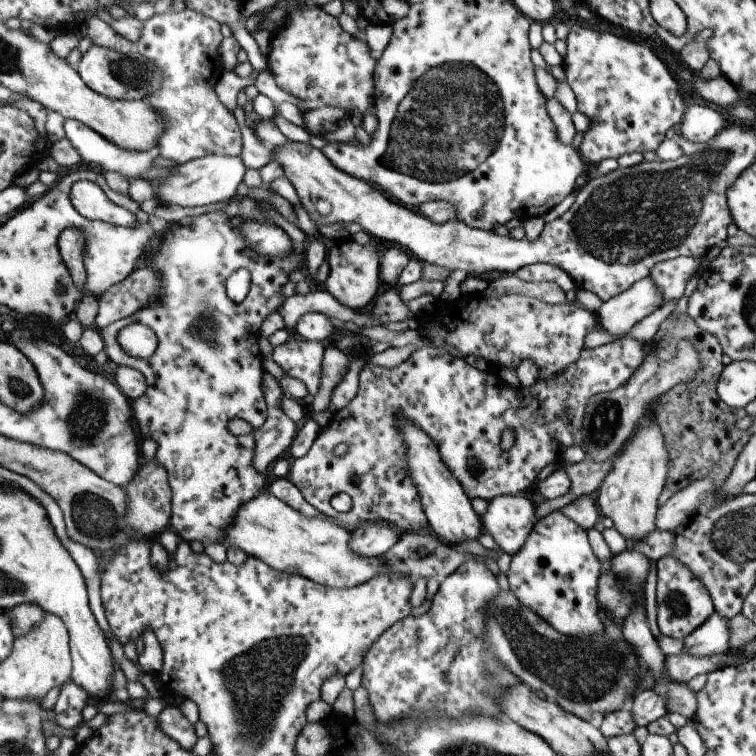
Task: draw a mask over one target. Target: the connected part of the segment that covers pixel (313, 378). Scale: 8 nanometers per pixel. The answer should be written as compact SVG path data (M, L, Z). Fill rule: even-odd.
M293 334L284 344L274 347L272 358L289 377L299 378L315 396L321 388L321 366L326 346L321 341L307 341Z

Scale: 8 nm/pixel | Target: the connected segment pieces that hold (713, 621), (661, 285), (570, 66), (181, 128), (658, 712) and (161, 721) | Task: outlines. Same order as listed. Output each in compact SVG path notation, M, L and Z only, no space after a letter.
M713 611L703 624L681 640L680 652L692 657L721 655L730 649L728 632L728 620Z
M677 257L654 264L653 270L650 271L650 277L656 289L661 293L664 303L683 297L683 288L685 288L689 278L695 274L703 257L697 259Z
M574 24L568 39L568 53L563 58L568 83L578 98L578 112L592 120L589 130L583 134L579 152L595 165L603 158L616 159L625 152L654 151L664 139L665 132L681 120L685 106L683 98L677 92L677 79L667 71L665 64L643 44L631 44L625 38L619 38L611 32L599 32L591 26Z
M170 7L166 13L153 15L145 22L141 38L135 45L136 50L161 67L164 72L162 87L145 99L160 112L162 121L166 124L166 131L159 139L155 152L174 160L177 165L189 163L207 155L241 157L243 154L244 142L241 128L235 116L223 106L223 102L219 100L215 92L217 77L221 76L224 70L221 54L219 54L221 42L223 42L223 32L221 32L221 23L218 20L189 7L179 12L175 12Z
M651 689L639 691L628 705L637 727L645 727L651 721L665 717L669 713L666 700Z
M179 706L166 708L158 716L158 727L173 740L176 740L183 748L192 752L192 746L200 739L195 734L195 726L183 714Z

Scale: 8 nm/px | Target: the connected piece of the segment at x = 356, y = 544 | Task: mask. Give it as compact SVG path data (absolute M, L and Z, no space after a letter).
M390 523L362 524L353 533L350 547L363 557L381 557L401 538L401 534Z

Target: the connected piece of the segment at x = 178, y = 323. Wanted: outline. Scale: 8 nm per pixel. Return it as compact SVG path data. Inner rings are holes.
M236 195L232 201L225 203L224 208L195 215L191 224L179 225L171 230L157 242L159 247L149 264L162 282L159 298L101 331L113 365L136 368L148 379L148 392L132 401L136 423L139 423L141 439L148 437L157 443L157 462L169 472L170 485L174 491L172 527L183 540L200 548L215 542L223 544L238 512L263 490L268 490L265 483L272 480L270 473L263 475L254 465L257 442L253 431L259 430L268 417L263 384L265 358L259 340L265 319L284 305L286 297L283 296L283 286L289 282L291 272L305 272L307 248L306 244L294 242L295 248L290 255L277 258L263 256L255 247L248 245L242 233L242 224L249 220L274 225L273 220L264 218L267 214L263 215L265 210L271 209L274 208L267 202ZM241 267L251 271L252 285L249 296L238 303L228 295L228 279ZM133 323L150 326L157 333L157 350L148 359L127 356L119 344L118 334ZM233 418L245 420L253 431L248 435L233 436L229 432L229 422Z

